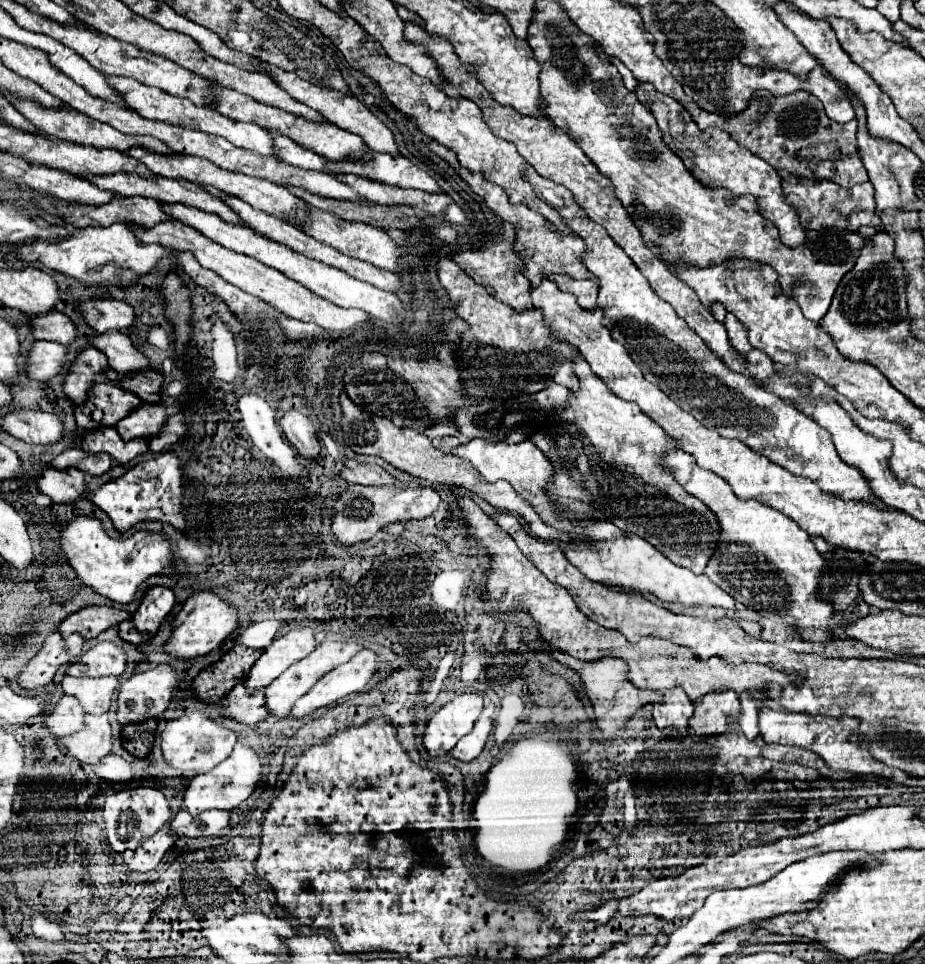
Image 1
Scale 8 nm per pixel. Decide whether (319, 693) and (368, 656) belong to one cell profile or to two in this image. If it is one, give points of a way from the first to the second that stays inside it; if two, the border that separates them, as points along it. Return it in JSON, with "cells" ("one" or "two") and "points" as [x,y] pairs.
{"cells":"one","points":[[353,680],[366,667]]}

